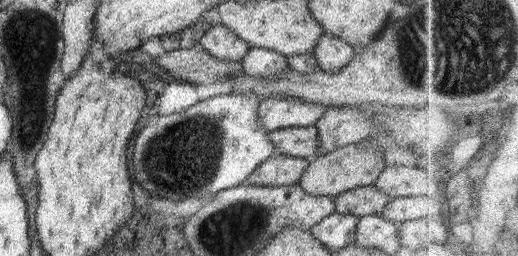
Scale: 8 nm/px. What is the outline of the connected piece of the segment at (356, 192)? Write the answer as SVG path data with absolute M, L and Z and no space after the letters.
M375 185L362 186L334 197L335 212L359 217L379 215L394 197L382 193Z

